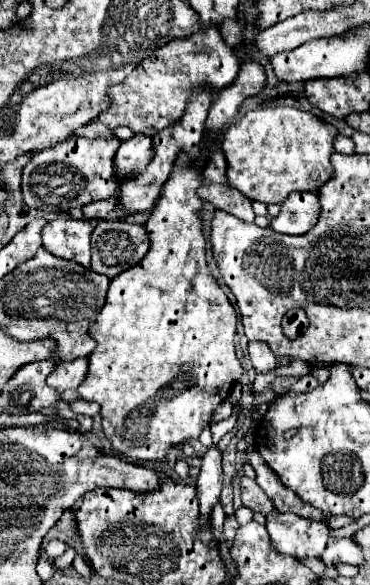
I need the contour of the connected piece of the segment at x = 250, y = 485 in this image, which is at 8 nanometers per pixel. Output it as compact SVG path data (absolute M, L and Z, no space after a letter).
M242 475L242 503L262 515L274 511L274 503L266 497L266 493L258 487L258 483L254 479L248 479L246 475Z

